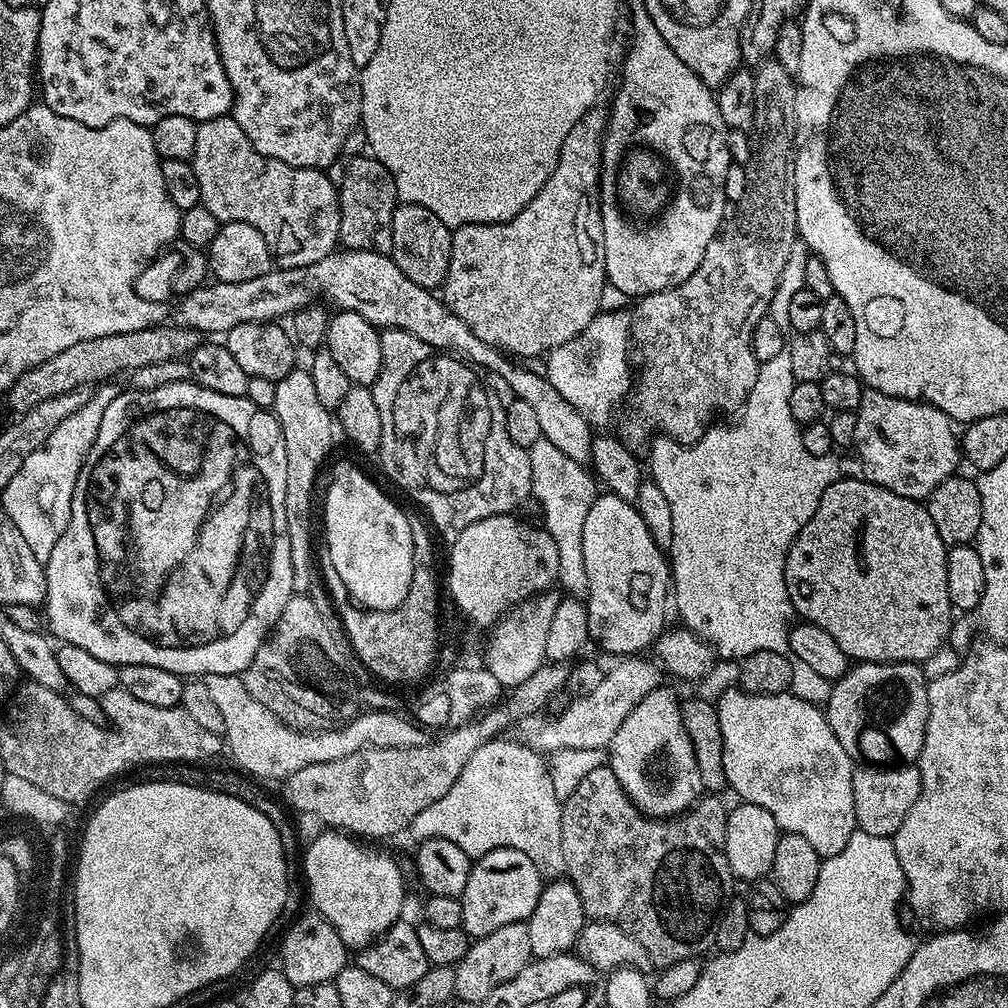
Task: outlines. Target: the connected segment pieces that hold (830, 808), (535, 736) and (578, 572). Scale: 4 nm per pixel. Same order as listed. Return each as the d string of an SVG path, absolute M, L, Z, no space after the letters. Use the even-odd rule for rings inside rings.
M739 687L732 688L729 692L724 692L720 700L715 701L716 717L720 723L720 757L724 773L728 779L728 788L736 791L740 795L739 799L745 804L757 804L762 806L762 810L770 810L770 814L776 820L776 827L780 830L787 830L794 834L802 834L814 850L818 850L821 858L827 858L838 854L846 842L850 842L853 832L857 831L856 815L854 814L854 790L852 789L852 773L854 771L853 757L846 754L842 742L834 734L834 730L828 724L828 717L817 705L806 702L802 698L791 694L781 694L779 696L753 695L751 692L743 691Z
M620 658L616 665L605 671L602 682L594 690L584 695L577 695L560 715L537 714L520 721L519 739L529 748L541 754L551 754L562 750L604 750L609 747L622 722L655 688L661 687L661 669L644 658Z
M541 438L534 442L532 446L527 448L528 457L530 458L530 470L532 471L532 491L540 502L540 508L544 511L543 527L550 534L550 538L554 538L554 546L558 546L558 580L562 585L568 584L568 588L575 597L584 598L588 594L588 575L586 574L586 566L582 558L582 526L586 526L586 514L590 514L590 506L592 501L596 499L597 489L592 489L593 477L590 475L589 469L585 465L574 462L574 458L570 458L570 454L564 454L562 450L558 450L558 446L554 446L554 442Z

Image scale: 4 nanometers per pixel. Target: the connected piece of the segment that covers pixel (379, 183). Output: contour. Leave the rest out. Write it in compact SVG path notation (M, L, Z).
M371 154L353 155L351 159L343 165L344 176L338 185L338 195L340 197L340 244L350 252L382 252L391 253L394 234L392 233L392 223L394 222L394 210L398 203L396 194L396 183L386 170L386 166Z

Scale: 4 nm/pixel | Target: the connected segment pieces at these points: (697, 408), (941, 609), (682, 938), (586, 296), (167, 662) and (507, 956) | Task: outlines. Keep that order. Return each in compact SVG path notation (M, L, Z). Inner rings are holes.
M775 58L765 60L768 61L760 69L755 69L752 78L756 101L754 128L757 133L760 131L758 155L747 169L746 194L735 205L736 213L725 219L710 246L706 246L706 254L698 270L694 270L686 282L641 296L635 301L636 309L631 309L630 340L635 351L636 348L640 351L640 360L644 363L638 368L638 379L630 396L632 409L624 420L622 434L623 439L633 445L642 443L644 439L647 441L653 434L670 436L681 444L691 444L693 440L700 439L713 423L712 415L715 412L736 414L743 409L760 372L760 364L754 358L752 349L754 326L769 315L771 308L768 307L776 296L780 275L792 256L792 247L798 244L796 206L788 189L790 157L798 131L794 103L797 85L793 73L787 72Z
M841 478L829 486L818 502L818 510L814 510L814 518L802 526L802 530L794 538L790 550L784 559L784 581L786 594L792 603L792 611L801 621L818 626L842 646L842 650L853 661L865 664L920 664L928 660L944 644L948 632L954 628L954 609L946 590L946 558L948 548L938 538L938 530L930 518L927 507L921 501L911 500L902 494L894 494L867 478L847 480Z
M601 766L590 770L582 782L578 782L578 790L570 794L570 798L562 804L562 858L564 859L564 871L567 879L578 890L578 898L582 898L585 917L592 920L609 920L617 924L622 930L626 930L644 948L644 955L649 961L660 964L661 969L666 969L672 963L681 962L683 959L703 957L707 948L711 949L715 942L715 930L717 919L721 914L722 905L726 895L720 889L720 876L716 873L716 856L724 851L724 835L728 825L729 809L724 808L716 794L708 794L703 797L691 810L675 818L645 818L643 815L634 814L632 801L622 790L618 778L612 773L611 767Z
M593 106L592 109L566 134L566 142L562 142L560 161L556 168L546 178L542 190L530 198L523 210L514 218L504 220L500 224L464 224L452 232L452 257L448 259L448 270L442 277L442 299L447 305L448 311L453 312L482 338L482 342L493 344L505 354L511 354L516 358L526 356L543 357L553 350L563 349L563 344L568 344L576 335L587 333L590 322L601 311L599 298L602 295L602 288L606 283L606 262L604 261L604 227L602 226L602 214L600 213L600 174L602 171L602 145L604 142L604 130L608 126L608 117L605 109L600 106Z
M189 382L186 384L167 384L166 386L158 386L154 390L146 390L145 392L138 392L135 390L127 390L128 392L121 391L114 398L114 402L110 402L110 406L106 406L106 414L102 414L102 426L98 426L98 438L94 438L94 446L88 451L88 456L84 459L84 464L80 468L80 473L78 474L78 478L76 479L76 485L74 486L74 494L72 495L72 505L70 506L70 518L68 519L68 525L66 526L66 530L62 533L62 535L58 538L58 542L54 546L54 550L50 554L50 558L46 561L46 567L44 568L45 574L74 574L74 596L60 596L60 588L48 588L48 596L46 601L46 609L48 608L48 624L52 627L52 632L57 636L57 641L60 642L68 642L71 638L71 622L76 620L76 628L92 628L92 620L108 620L108 628L100 628L100 642L98 642L98 652L100 652L100 658L102 658L102 662L110 662L111 664L115 664L117 666L123 666L126 664L144 664L147 660L158 660L158 666L162 666L162 670L170 670L174 673L174 675L179 676L181 678L207 678L213 676L214 674L230 674L231 676L243 673L245 668L250 666L250 662L254 658L254 654L260 649L261 644L264 643L266 637L275 629L276 623L278 622L278 618L282 614L282 610L286 606L286 602L292 595L294 595L292 591L292 563L290 562L290 538L286 534L286 446L284 445L284 439L282 438L282 430L280 429L280 424L276 421L275 415L267 408L259 408L258 406L254 406L254 402L250 402L247 396L227 396L226 394L218 394L214 390L210 390L209 388L201 388L199 384L195 382ZM174 412L188 412L190 414L190 422L188 422L188 426L186 426L186 422L182 422L182 418L178 418L180 422L152 422L152 428L150 430L156 430L158 426L160 426L160 430L166 430L166 438L170 438L172 442L182 442L184 444L184 452L180 454L180 446L178 446L178 456L182 456L180 460L186 460L186 456L188 456L188 448L186 448L186 444L188 444L188 438L190 438L190 442L198 448L198 454L192 458L192 454L190 454L190 460L198 460L196 462L196 466L192 468L192 470L180 470L180 468L176 468L176 466L172 466L166 458L164 458L164 454L166 454L166 448L164 446L152 446L152 442L156 442L158 440L158 444L160 444L160 440L164 440L164 438L160 438L160 436L154 436L154 438L144 438L144 432L142 430L138 430L138 426L140 424L144 424L144 422L148 422L148 420L156 420L156 416L164 416L164 414L174 414ZM172 428L178 428L178 430L184 430L184 432L188 432L188 438L180 438L180 434L182 432L172 432ZM116 454L132 454L134 458L136 456L140 456L138 460L142 460L140 464L144 464L144 466L138 466L136 470L132 470L132 472L136 472L136 474L146 474L146 472L150 472L150 478L144 478L142 482L144 482L144 486L140 486L140 488L136 488L136 492L132 492L130 488L126 488L126 490L122 490L120 488L120 480L118 480L118 476L116 476L116 472L112 472L112 470L108 470L108 460L110 458L114 458ZM84 486L86 488L90 488L90 494L92 492L98 492L98 500L84 500L84 506L82 506L82 494L84 492L88 492L88 490L84 490ZM162 506L166 506L164 508L164 514L180 514L180 522L186 522L186 526L192 526L194 530L186 530L186 532L182 532L184 536L180 536L180 562L176 562L172 568L170 568L170 572L166 572L166 548L130 548L130 546L126 546L126 538L134 538L136 534L130 534L130 528L134 526L134 518L138 518L138 516L134 516L134 514L162 514Z
M527 923L498 926L494 934L473 939L460 963L455 965L456 996L474 1006L479 1005L495 988L502 986L502 982L510 982L510 978L519 974L532 959Z

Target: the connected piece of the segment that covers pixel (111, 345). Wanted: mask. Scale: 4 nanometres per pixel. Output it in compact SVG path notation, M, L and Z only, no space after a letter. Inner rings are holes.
M164 326L90 338L86 342L77 342L75 346L69 346L62 350L62 354L54 354L54 358L22 373L6 389L9 406L13 408L13 413L19 414L38 406L38 402L46 402L46 398L58 398L58 394L66 394L78 386L96 386L101 382L111 381L116 378L112 376L120 376L123 372L131 374L142 370L142 366L150 366L150 362L166 362L187 357L202 342L201 333L194 328L160 327Z

